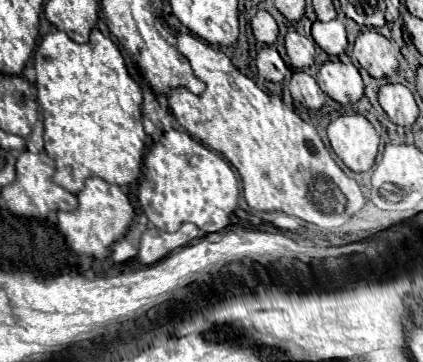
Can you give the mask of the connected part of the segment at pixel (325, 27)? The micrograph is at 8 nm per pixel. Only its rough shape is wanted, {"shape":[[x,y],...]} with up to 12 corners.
{"shape":[[338,20],[314,22],[312,38],[328,54],[346,48]]}

